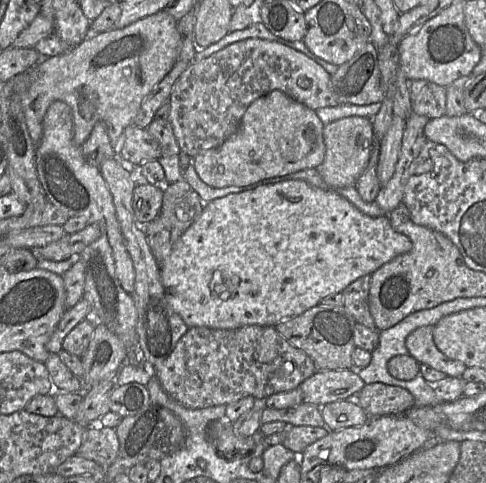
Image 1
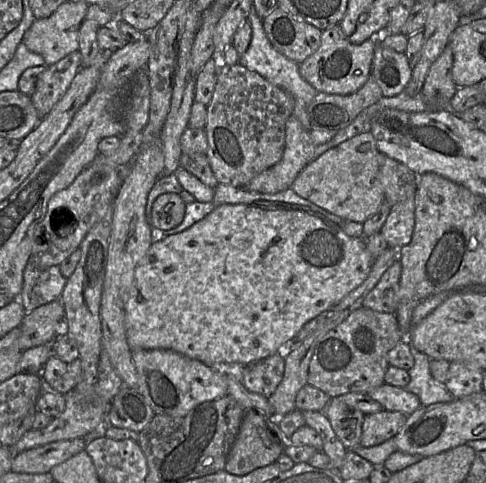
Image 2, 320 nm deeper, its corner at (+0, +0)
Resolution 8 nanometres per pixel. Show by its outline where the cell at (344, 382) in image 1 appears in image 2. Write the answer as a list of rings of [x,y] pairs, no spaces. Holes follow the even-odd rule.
[[[386,383],[370,391],[368,396],[379,402],[385,410],[401,412],[406,416],[411,415],[422,406],[417,395],[405,388]]]

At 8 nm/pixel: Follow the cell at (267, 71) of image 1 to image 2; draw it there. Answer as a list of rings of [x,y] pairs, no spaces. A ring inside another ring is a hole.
[[[240,63],[224,64],[217,78],[211,102],[207,105],[205,126],[208,147],[206,156],[219,183],[244,188],[259,173],[277,164],[285,148],[285,126],[294,108],[294,98],[270,83],[257,72]]]

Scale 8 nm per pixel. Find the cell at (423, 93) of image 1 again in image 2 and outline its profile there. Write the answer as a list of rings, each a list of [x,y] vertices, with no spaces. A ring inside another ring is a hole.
[[[377,41],[371,74],[383,96],[391,97],[403,92],[411,79],[412,70],[405,53],[386,47]]]

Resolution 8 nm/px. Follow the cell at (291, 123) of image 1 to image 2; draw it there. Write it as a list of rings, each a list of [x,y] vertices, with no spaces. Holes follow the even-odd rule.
[[[292,114],[285,126],[285,148],[281,160],[255,176],[244,188],[250,192],[268,194],[288,189],[304,167],[314,159],[315,148],[310,131]]]

